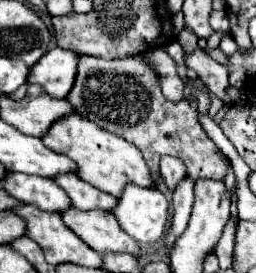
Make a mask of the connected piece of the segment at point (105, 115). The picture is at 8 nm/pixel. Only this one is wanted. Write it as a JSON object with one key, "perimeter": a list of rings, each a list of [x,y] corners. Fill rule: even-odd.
{"perimeter":[[[79,54],[79,72],[75,88],[69,92],[67,100],[73,104],[75,112],[95,122],[97,126],[125,138],[135,144],[151,168],[151,174],[159,182],[159,158],[169,154],[183,160],[187,174],[197,178],[225,180],[227,176],[227,158],[207,138],[205,130],[197,120],[197,100],[171,104],[163,100],[159,92],[159,80],[149,72],[147,62],[141,56],[127,56],[119,60],[103,60],[87,54]]]}

